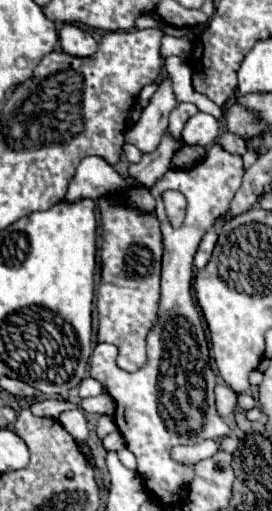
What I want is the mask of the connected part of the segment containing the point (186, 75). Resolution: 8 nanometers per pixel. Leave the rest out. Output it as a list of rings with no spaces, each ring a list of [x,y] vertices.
[[[174,55],[166,57],[164,67],[166,67],[166,73],[172,79],[172,89],[174,89],[174,95],[176,95],[178,102],[193,103],[199,111],[209,113],[217,119],[223,118],[222,107],[217,106],[202,93],[194,91],[194,87],[192,87],[192,69],[190,69],[186,59],[174,57]]]

